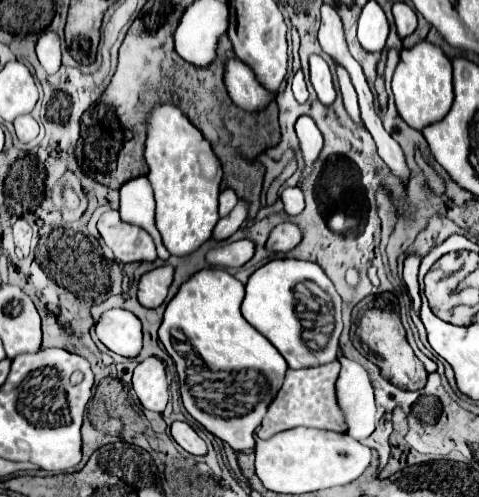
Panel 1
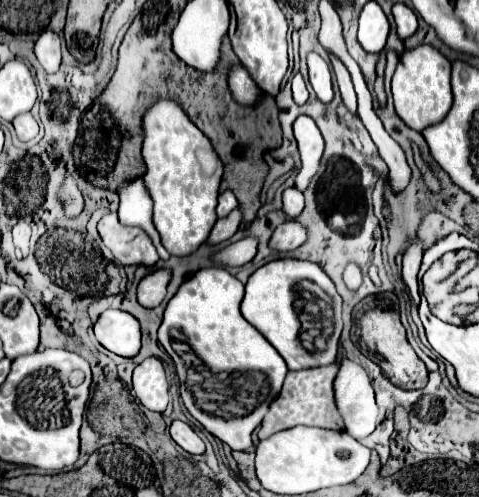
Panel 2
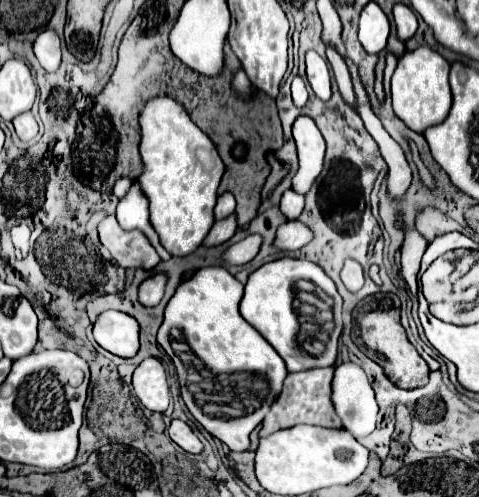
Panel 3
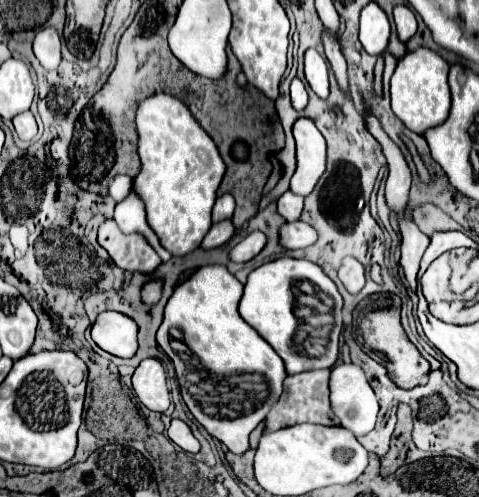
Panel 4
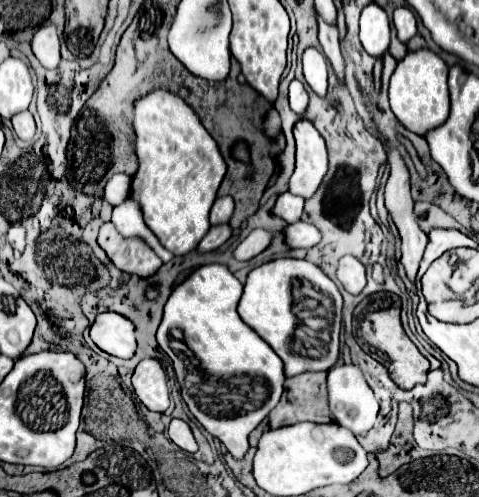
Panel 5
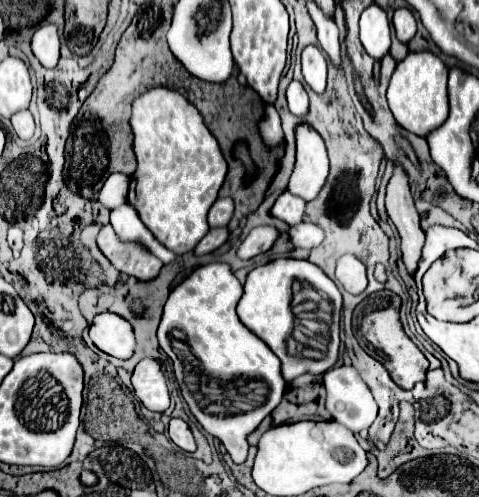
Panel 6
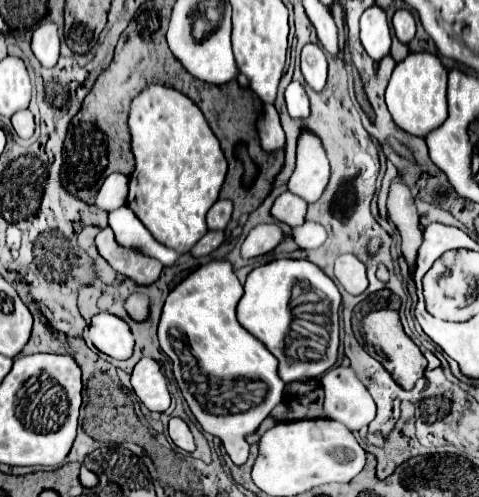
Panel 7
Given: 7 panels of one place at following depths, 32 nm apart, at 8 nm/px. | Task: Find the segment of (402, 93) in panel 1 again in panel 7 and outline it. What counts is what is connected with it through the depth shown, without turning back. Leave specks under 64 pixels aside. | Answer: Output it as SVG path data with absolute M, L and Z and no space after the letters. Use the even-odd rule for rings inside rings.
M428 52L408 54L400 64L396 64L392 78L386 88L386 108L398 128L412 136L424 138L428 132L438 128L446 116L446 68L442 62Z

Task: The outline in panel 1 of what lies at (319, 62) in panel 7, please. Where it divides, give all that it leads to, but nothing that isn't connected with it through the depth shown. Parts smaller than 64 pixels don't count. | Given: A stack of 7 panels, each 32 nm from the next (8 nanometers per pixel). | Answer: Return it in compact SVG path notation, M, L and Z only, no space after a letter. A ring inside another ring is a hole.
M312 54L308 58L308 64L310 64L310 82L312 82L312 86L314 86L320 102L326 104L326 106L332 104L334 98L336 98L336 92L334 92L332 74L330 74L328 64L318 54Z

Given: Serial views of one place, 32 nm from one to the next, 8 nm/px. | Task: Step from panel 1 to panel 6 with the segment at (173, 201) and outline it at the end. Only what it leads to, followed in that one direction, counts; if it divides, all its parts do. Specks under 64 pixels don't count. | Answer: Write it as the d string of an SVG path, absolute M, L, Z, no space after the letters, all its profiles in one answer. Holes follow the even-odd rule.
M154 86L132 102L130 126L134 134L134 154L138 160L138 168L130 176L128 202L136 208L140 220L150 228L160 244L176 254L192 252L196 242L200 242L202 236L208 232L206 214L216 202L218 190L226 176L226 160L220 152L220 146L206 128L198 108L176 90L164 86Z

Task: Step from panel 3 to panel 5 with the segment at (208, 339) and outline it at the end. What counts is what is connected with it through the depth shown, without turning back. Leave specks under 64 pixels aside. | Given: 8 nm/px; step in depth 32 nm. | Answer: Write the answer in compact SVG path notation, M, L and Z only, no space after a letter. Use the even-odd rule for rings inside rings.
M206 264L196 268L182 284L178 284L166 306L164 318L158 328L158 344L170 356L180 384L184 402L188 404L194 418L204 426L208 434L218 438L226 450L242 460L248 452L248 434L270 414L270 410L280 402L284 392L284 370L282 360L272 352L272 348L256 336L238 316L236 306L242 296L242 284L224 264Z

